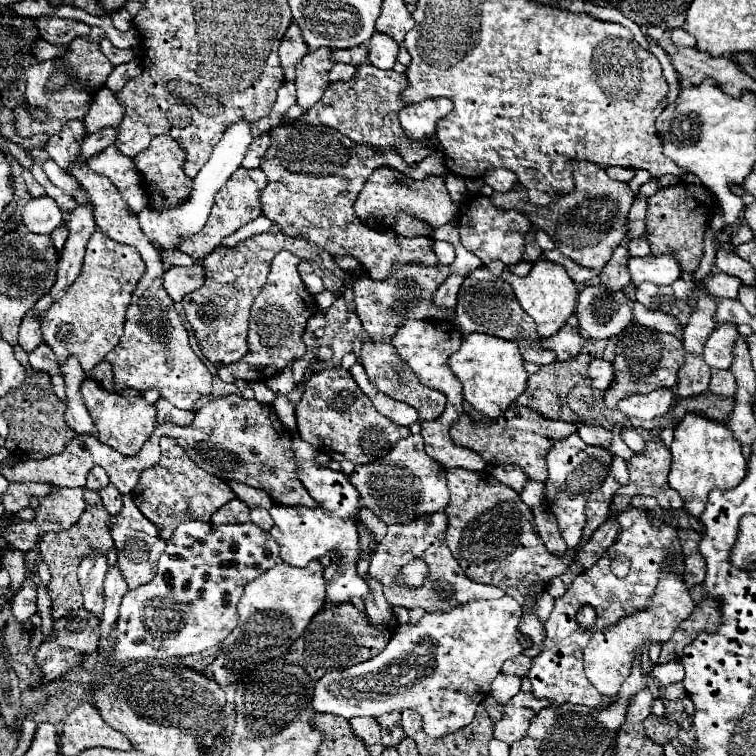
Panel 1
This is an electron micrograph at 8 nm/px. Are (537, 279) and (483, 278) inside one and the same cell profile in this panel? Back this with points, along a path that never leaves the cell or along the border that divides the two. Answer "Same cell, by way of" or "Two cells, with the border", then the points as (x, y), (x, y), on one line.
Two cells, with the border (501, 276), (501, 279), (504, 279), (513, 288), (513, 293), (519, 305), (533, 319)

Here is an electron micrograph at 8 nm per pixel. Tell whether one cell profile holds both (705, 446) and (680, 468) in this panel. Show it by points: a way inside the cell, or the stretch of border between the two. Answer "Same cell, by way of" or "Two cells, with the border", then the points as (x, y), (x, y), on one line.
Same cell, by way of (692, 453)

